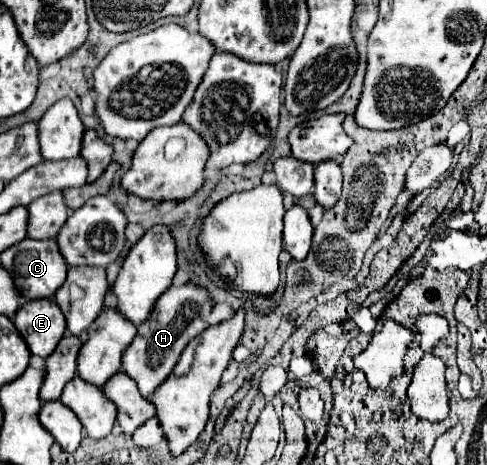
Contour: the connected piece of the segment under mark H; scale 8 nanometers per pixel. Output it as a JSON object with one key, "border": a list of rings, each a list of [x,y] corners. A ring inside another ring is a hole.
{"border":[[[194,283],[170,287],[164,295],[160,295],[160,299],[156,301],[156,311],[152,311],[152,319],[138,327],[134,341],[122,357],[124,373],[128,373],[138,383],[138,389],[144,397],[150,397],[154,393],[154,389],[172,373],[184,347],[208,327],[206,317],[210,315],[212,307],[214,303],[210,301],[210,293]]]}

